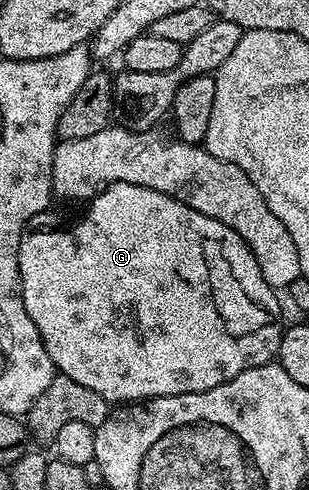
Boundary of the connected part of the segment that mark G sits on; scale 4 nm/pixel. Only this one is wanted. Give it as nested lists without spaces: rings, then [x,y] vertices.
[[[114,182],[99,191],[86,206],[87,211],[76,226],[71,226],[68,230],[50,230],[47,226],[40,230],[28,229],[21,236],[19,245],[19,287],[23,290],[25,312],[29,312],[29,320],[37,324],[37,332],[58,373],[69,380],[77,380],[77,384],[85,384],[85,388],[93,388],[93,392],[97,392],[97,396],[101,396],[109,404],[130,404],[144,398],[205,392],[209,388],[217,388],[217,384],[233,380],[233,376],[241,376],[241,372],[249,368],[264,366],[278,355],[285,329],[284,323],[279,323],[280,295],[272,290],[265,276],[261,276],[259,261],[243,243],[241,236],[233,232],[233,228],[221,224],[221,220],[201,216],[201,212],[153,188],[124,182]]]

